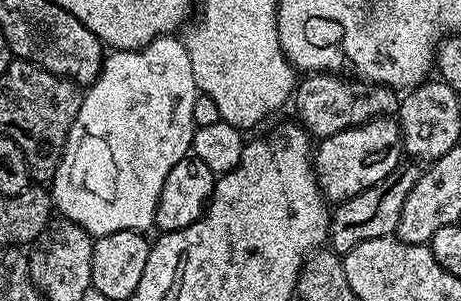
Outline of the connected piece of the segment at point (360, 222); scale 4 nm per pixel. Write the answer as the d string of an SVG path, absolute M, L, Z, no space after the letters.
M415 161L400 162L398 167L389 173L377 185L357 193L357 197L346 199L331 211L331 228L327 230L330 250L336 253L346 253L361 241L373 241L386 235L394 236L399 230L401 211L405 209L405 199L413 193L413 185L417 185L421 167Z

